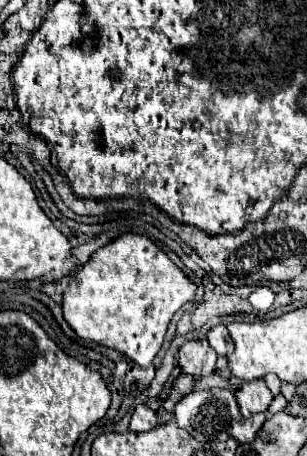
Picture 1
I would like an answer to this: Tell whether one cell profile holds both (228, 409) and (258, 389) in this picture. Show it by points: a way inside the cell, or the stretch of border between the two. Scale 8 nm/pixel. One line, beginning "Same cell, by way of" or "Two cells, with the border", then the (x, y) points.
Two cells, with the border (233, 391), (240, 412), (242, 413), (242, 416), (245, 416), (246, 418), (250, 417)

